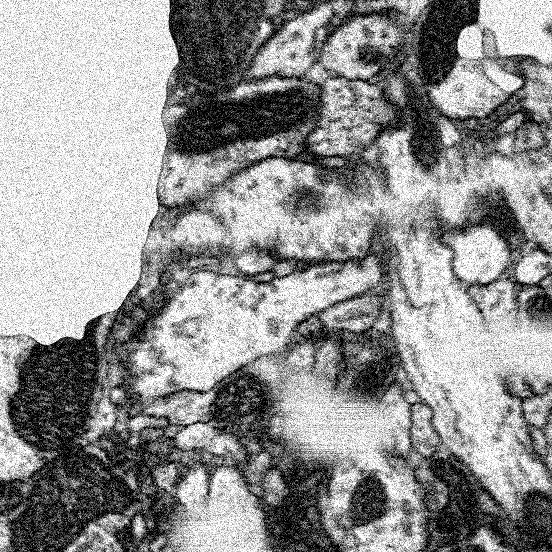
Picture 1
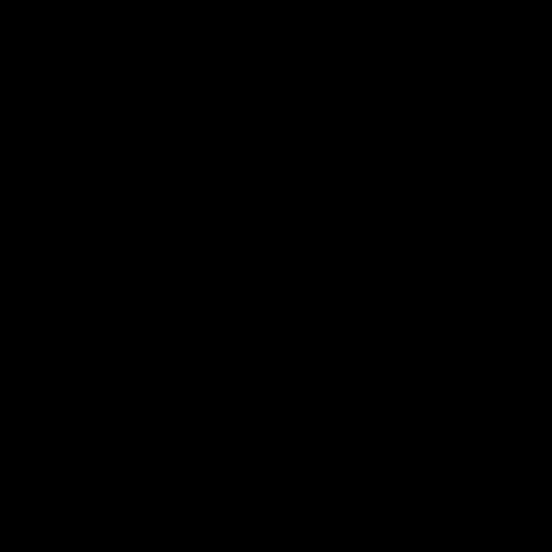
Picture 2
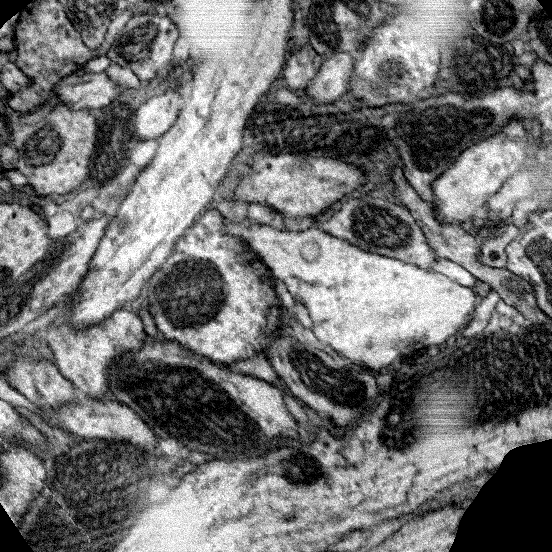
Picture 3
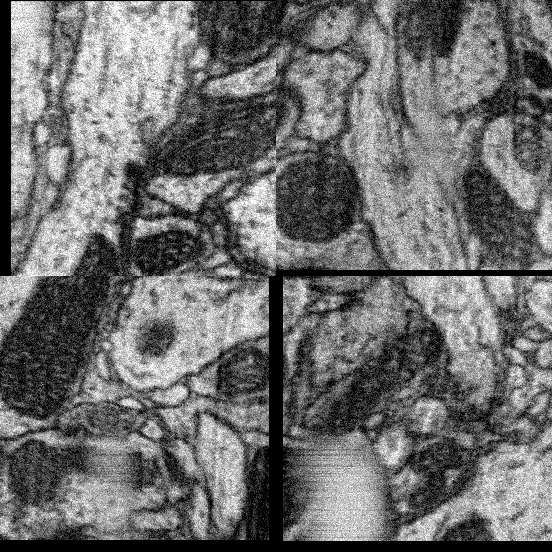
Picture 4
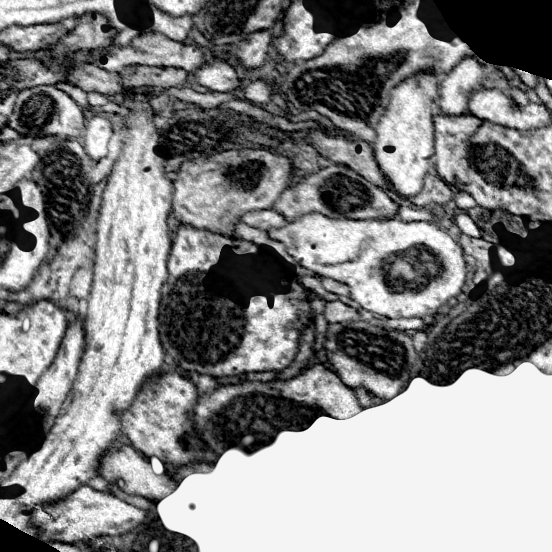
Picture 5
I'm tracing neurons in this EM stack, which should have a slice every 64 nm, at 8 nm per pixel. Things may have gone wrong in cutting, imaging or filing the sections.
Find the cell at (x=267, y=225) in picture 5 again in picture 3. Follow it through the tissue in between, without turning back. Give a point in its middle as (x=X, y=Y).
(x=264, y=214)

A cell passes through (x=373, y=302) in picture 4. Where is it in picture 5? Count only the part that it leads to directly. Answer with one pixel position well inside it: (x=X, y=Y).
(x=212, y=189)

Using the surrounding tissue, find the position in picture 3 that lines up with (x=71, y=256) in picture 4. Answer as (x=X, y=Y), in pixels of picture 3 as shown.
(x=412, y=458)

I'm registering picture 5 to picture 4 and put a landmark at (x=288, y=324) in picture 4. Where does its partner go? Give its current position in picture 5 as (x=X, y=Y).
(x=304, y=217)

